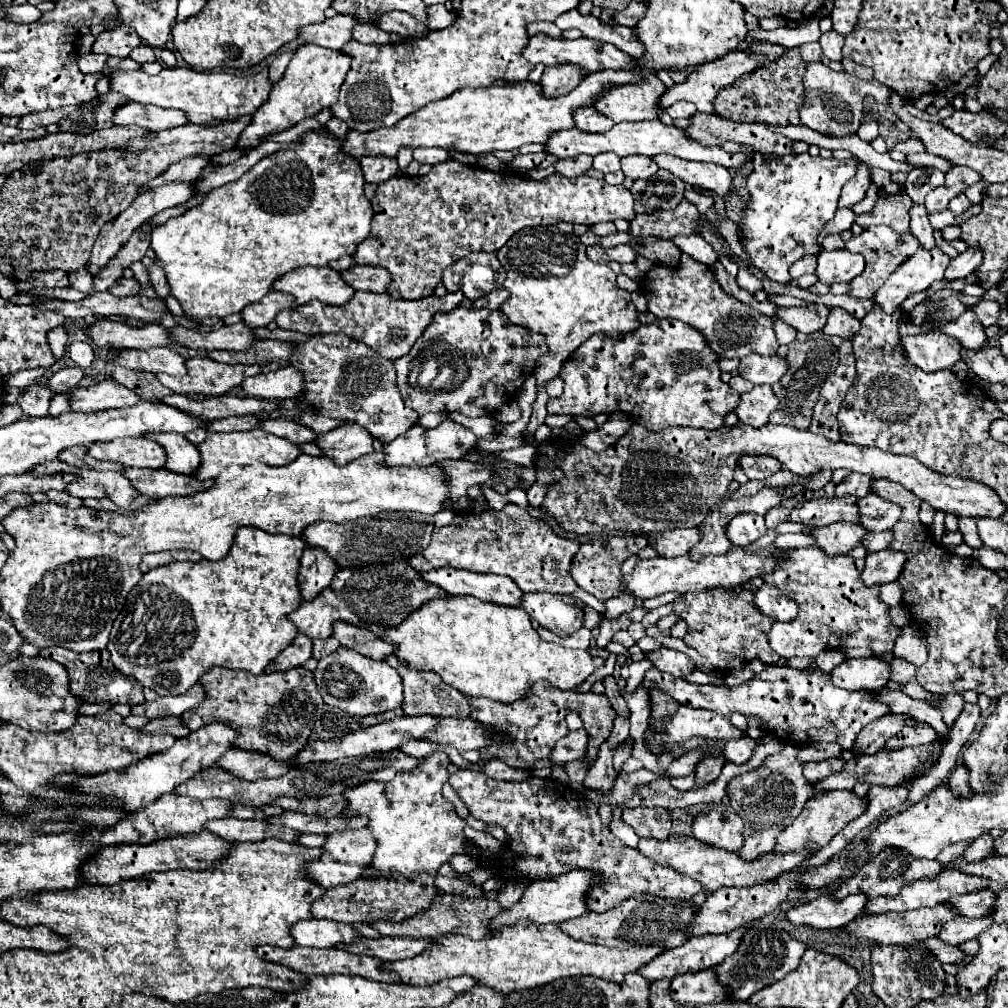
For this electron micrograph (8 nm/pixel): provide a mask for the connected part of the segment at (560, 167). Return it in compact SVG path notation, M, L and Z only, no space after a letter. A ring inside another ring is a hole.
M578 155L570 159L560 159L556 163L556 173L564 177L580 177L592 167L592 157L590 155Z

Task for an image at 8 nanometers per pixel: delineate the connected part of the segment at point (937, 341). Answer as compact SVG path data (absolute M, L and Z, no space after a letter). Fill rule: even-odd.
M940 331L902 337L902 347L910 363L914 363L926 373L952 369L962 359L962 345L954 337L942 335Z

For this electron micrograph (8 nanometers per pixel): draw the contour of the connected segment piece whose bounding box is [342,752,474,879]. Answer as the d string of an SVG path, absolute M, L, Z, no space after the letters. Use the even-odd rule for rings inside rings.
M444 752L429 753L423 759L422 767L410 773L398 773L392 781L386 783L366 781L344 793L344 797L348 799L348 807L342 813L342 817L352 817L352 815L368 817L370 819L368 829L372 831L378 843L370 869L364 873L364 877L374 877L374 875L390 877L392 873L402 873L406 879L410 879L412 875L418 873L436 873L444 863L450 863L454 855L462 855L466 853L466 847L474 847L474 843L464 835L466 823L456 815L452 803L448 803L442 797L442 787L449 779L447 767L450 759Z

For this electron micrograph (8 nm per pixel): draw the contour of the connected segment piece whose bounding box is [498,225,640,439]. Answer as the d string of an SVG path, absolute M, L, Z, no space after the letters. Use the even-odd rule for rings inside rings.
M556 225L550 227L526 227L526 231L518 231L518 235L514 235L510 239L510 243L506 243L506 247L498 249L498 259L502 263L502 267L506 269L506 281L502 283L504 289L510 291L510 299L506 303L502 303L502 311L504 315L510 319L510 323L522 325L534 333L542 333L546 337L546 355L542 355L542 359L538 359L536 369L534 369L534 377L538 383L538 397L534 401L534 411L526 429L526 435L532 439L534 431L538 429L538 425L544 423L546 419L546 403L548 403L548 393L544 389L544 385L558 377L562 363L586 341L590 339L590 335L624 335L626 331L636 331L640 325L638 319L638 309L634 307L630 293L620 289L616 285L616 275L614 271L606 265L606 263L592 263L586 257L586 247L582 245L582 241L576 235L564 235L558 231Z

